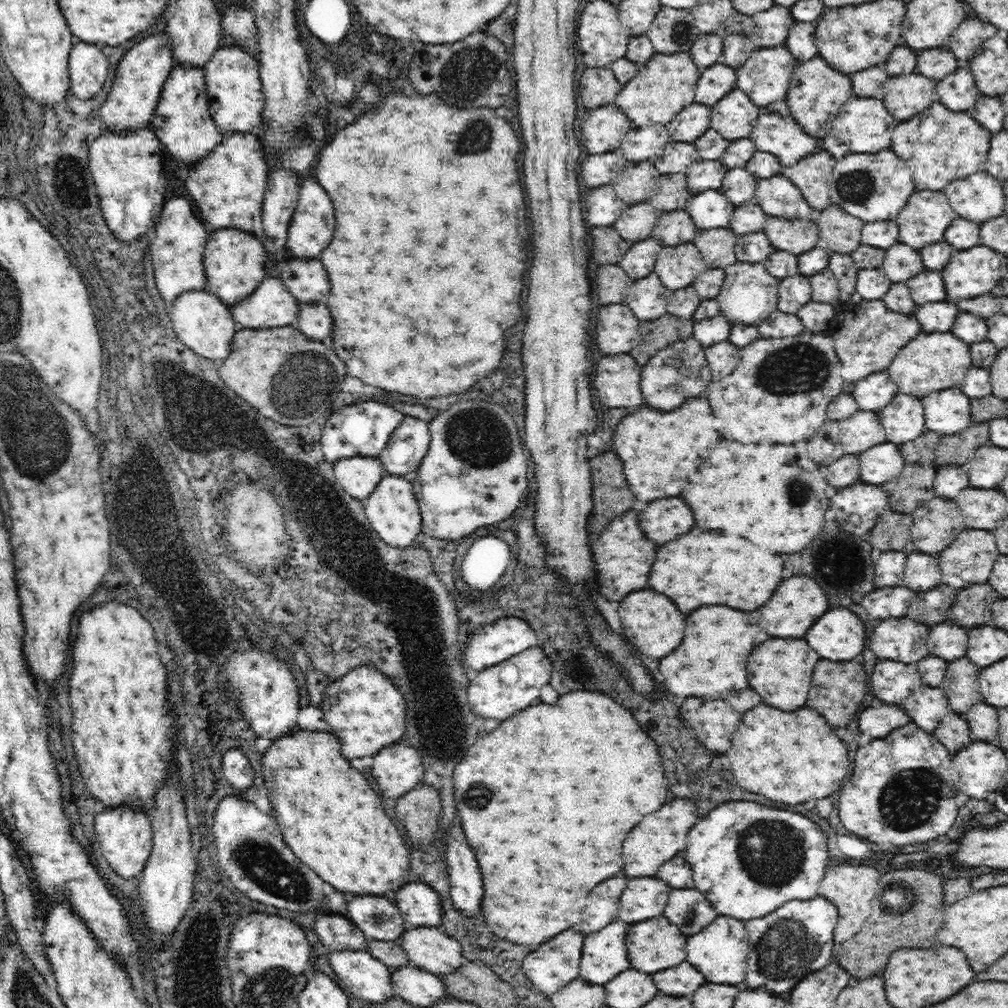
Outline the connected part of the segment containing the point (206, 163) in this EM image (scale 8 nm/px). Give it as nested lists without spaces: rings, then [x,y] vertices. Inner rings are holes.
[[[256,132],[226,133],[210,154],[188,168],[186,188],[196,201],[202,218],[214,228],[234,228],[264,239],[262,206],[269,173]]]

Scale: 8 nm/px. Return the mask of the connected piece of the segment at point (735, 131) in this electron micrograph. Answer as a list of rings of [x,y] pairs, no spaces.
[[[736,88],[711,107],[710,127],[729,141],[748,138],[760,109],[742,90]]]

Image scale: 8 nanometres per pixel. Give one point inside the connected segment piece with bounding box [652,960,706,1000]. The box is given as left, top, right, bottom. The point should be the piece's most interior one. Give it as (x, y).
(684, 980)

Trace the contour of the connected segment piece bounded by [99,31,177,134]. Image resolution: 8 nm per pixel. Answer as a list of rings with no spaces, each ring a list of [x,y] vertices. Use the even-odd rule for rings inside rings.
[[[166,31],[152,34],[150,38],[134,44],[130,50],[127,50],[116,68],[112,90],[106,101],[99,107],[105,130],[129,134],[142,126],[149,126],[162,95],[162,86],[176,64],[174,51]]]

